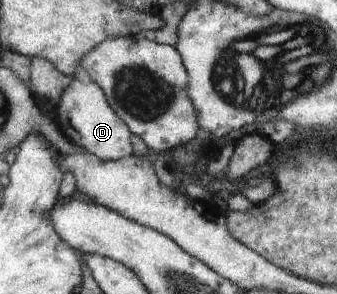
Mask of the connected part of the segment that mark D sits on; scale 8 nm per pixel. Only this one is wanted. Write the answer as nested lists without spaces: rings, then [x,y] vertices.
[[[84,77],[73,79],[63,90],[59,108],[54,112],[63,135],[99,160],[117,161],[133,155],[130,131],[125,122],[115,115],[96,82]]]

